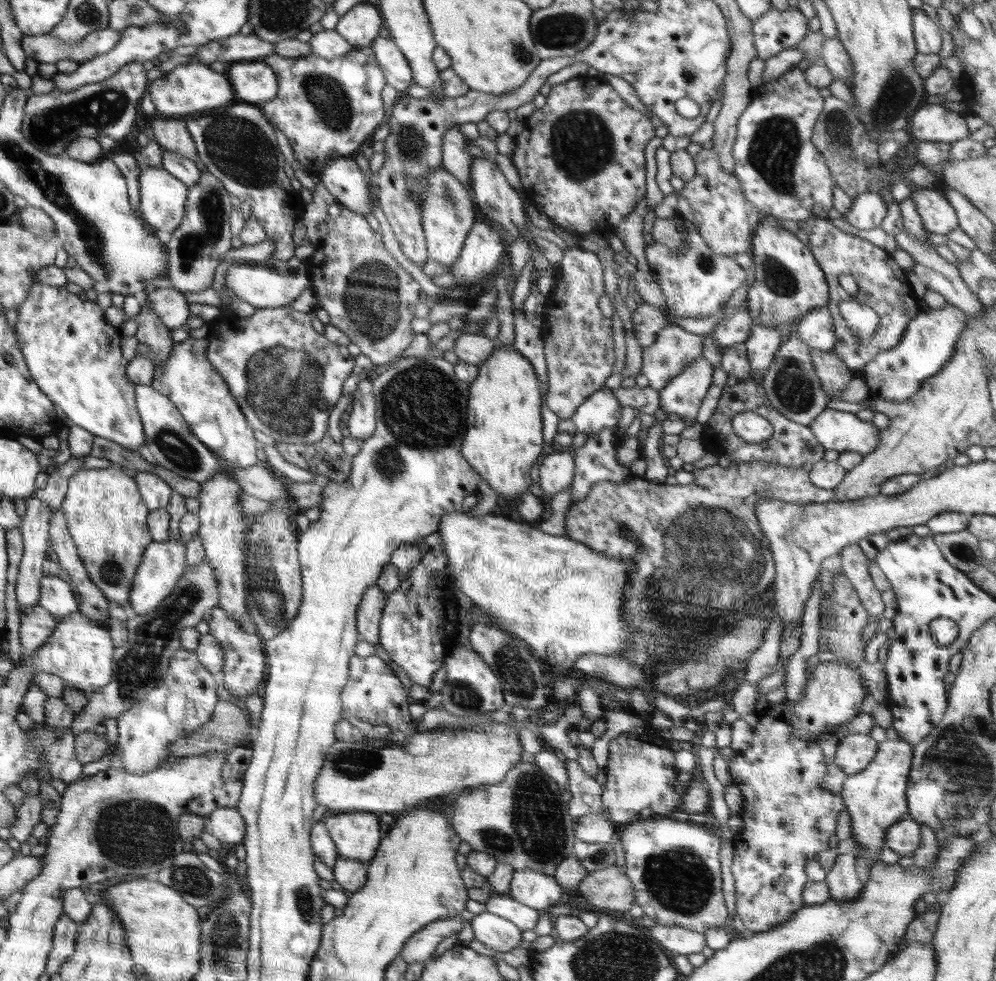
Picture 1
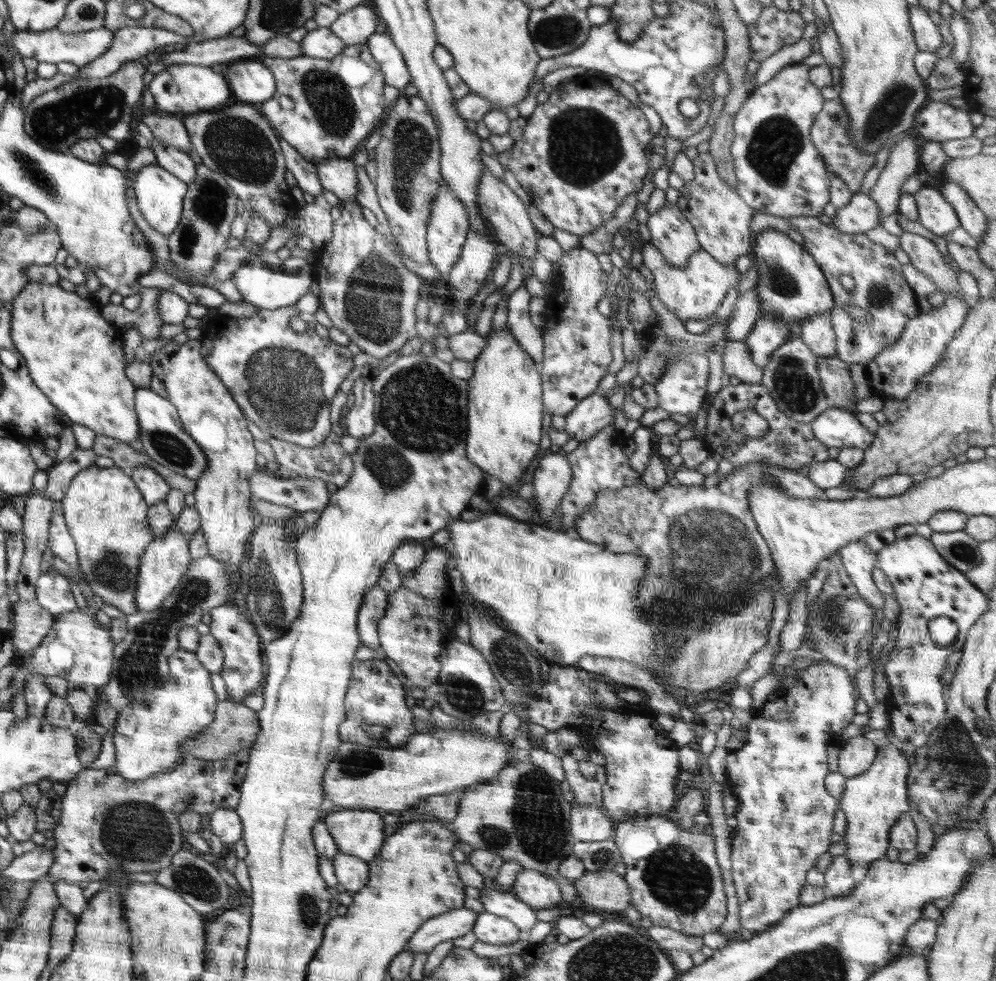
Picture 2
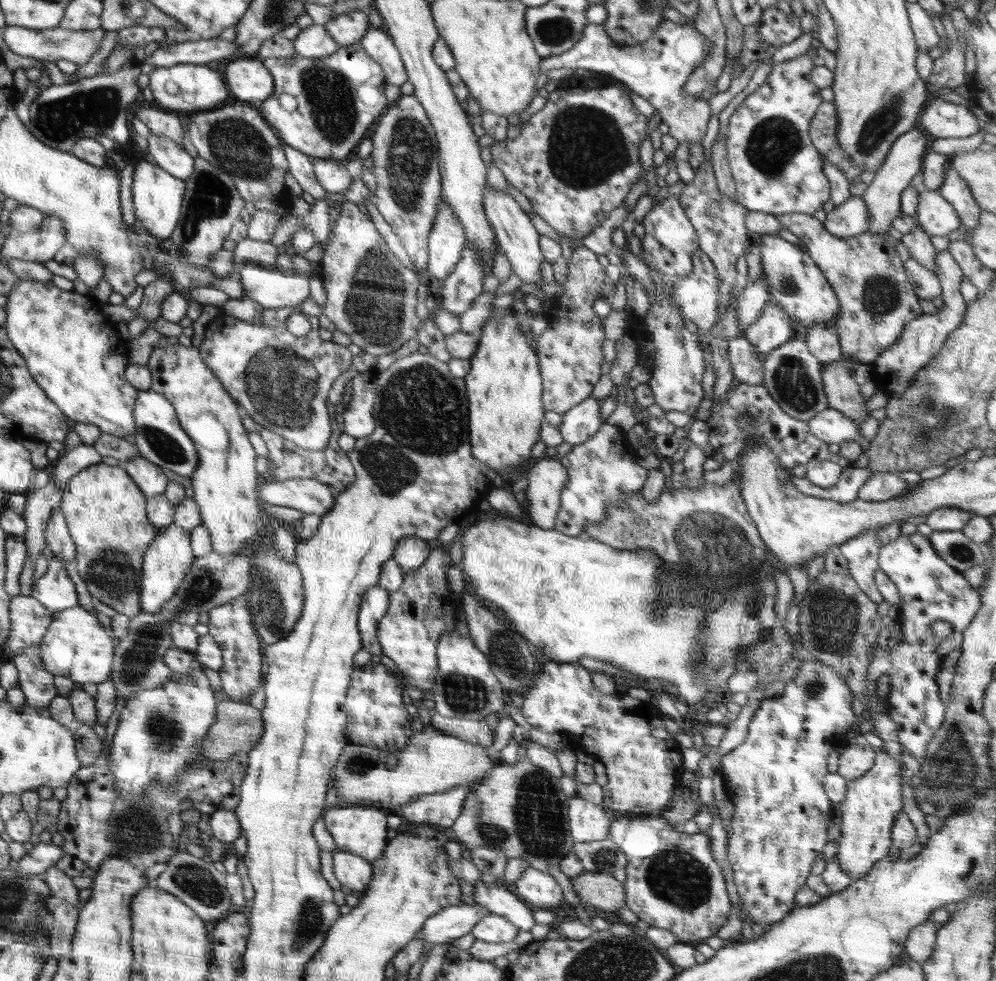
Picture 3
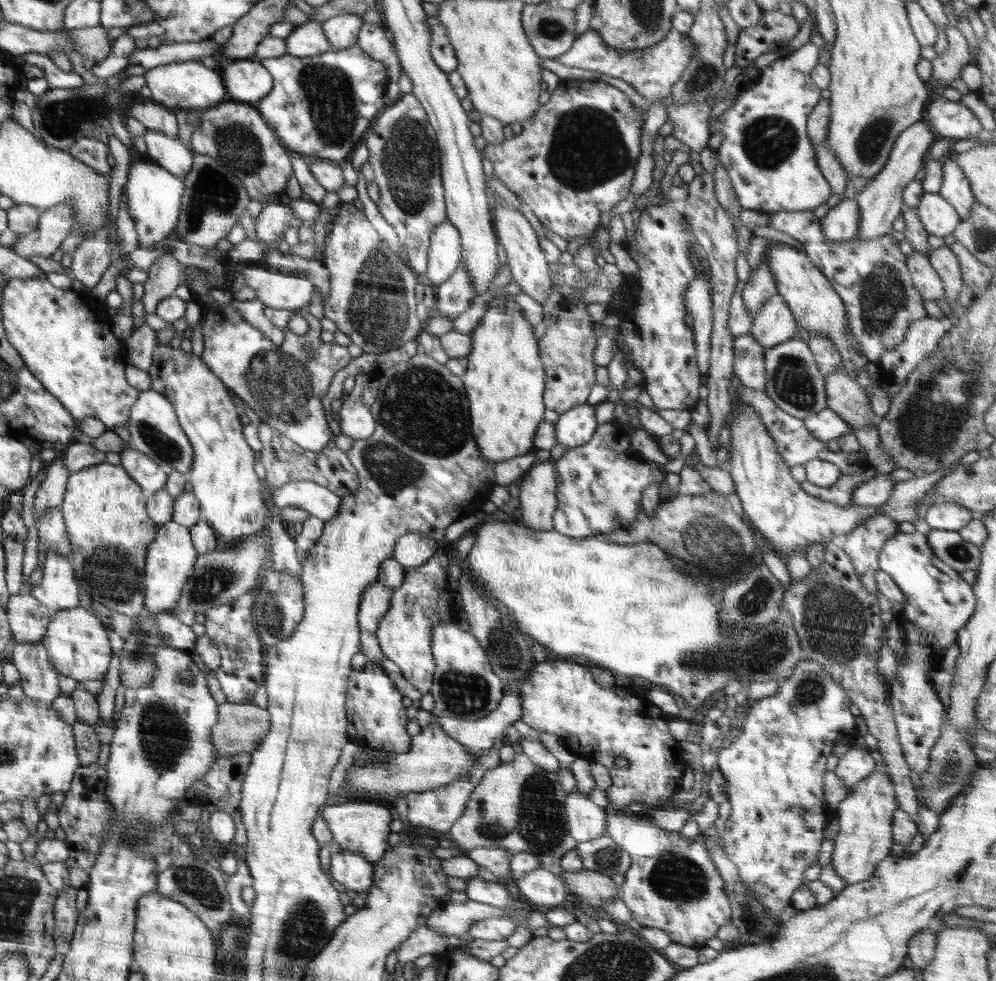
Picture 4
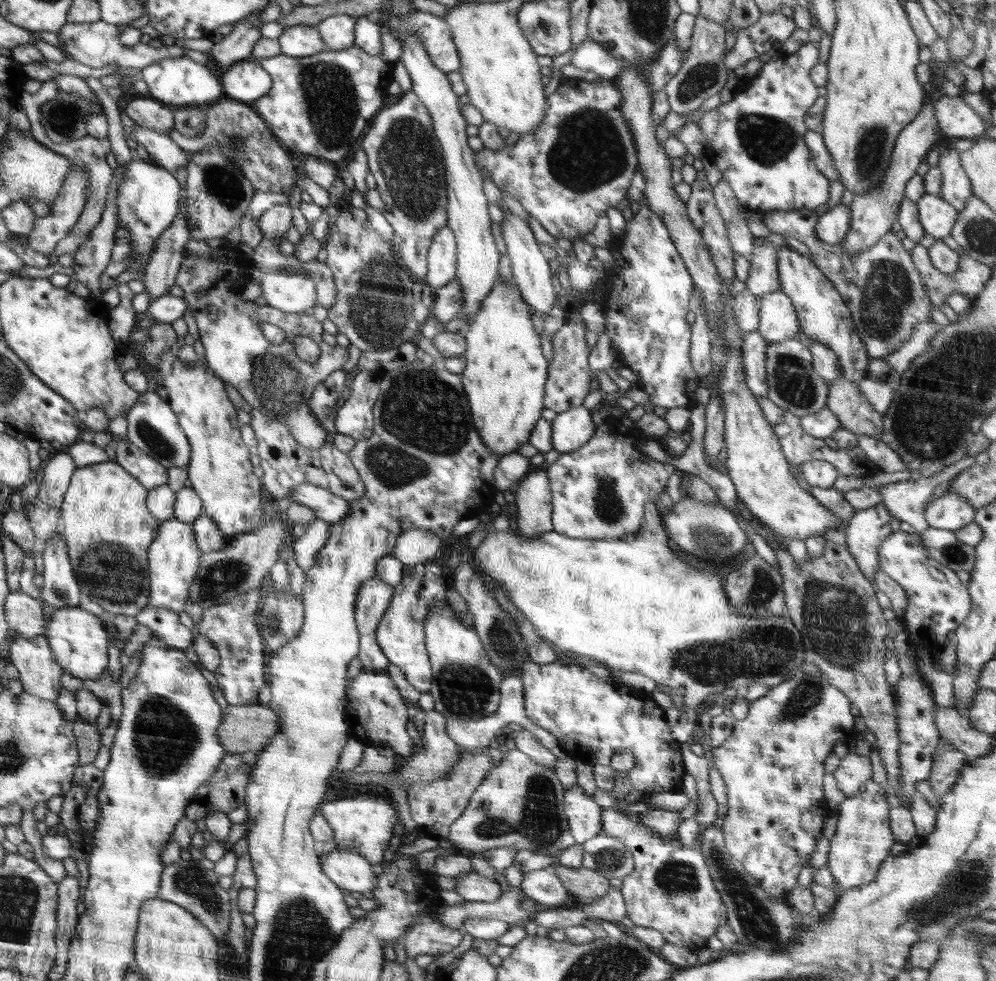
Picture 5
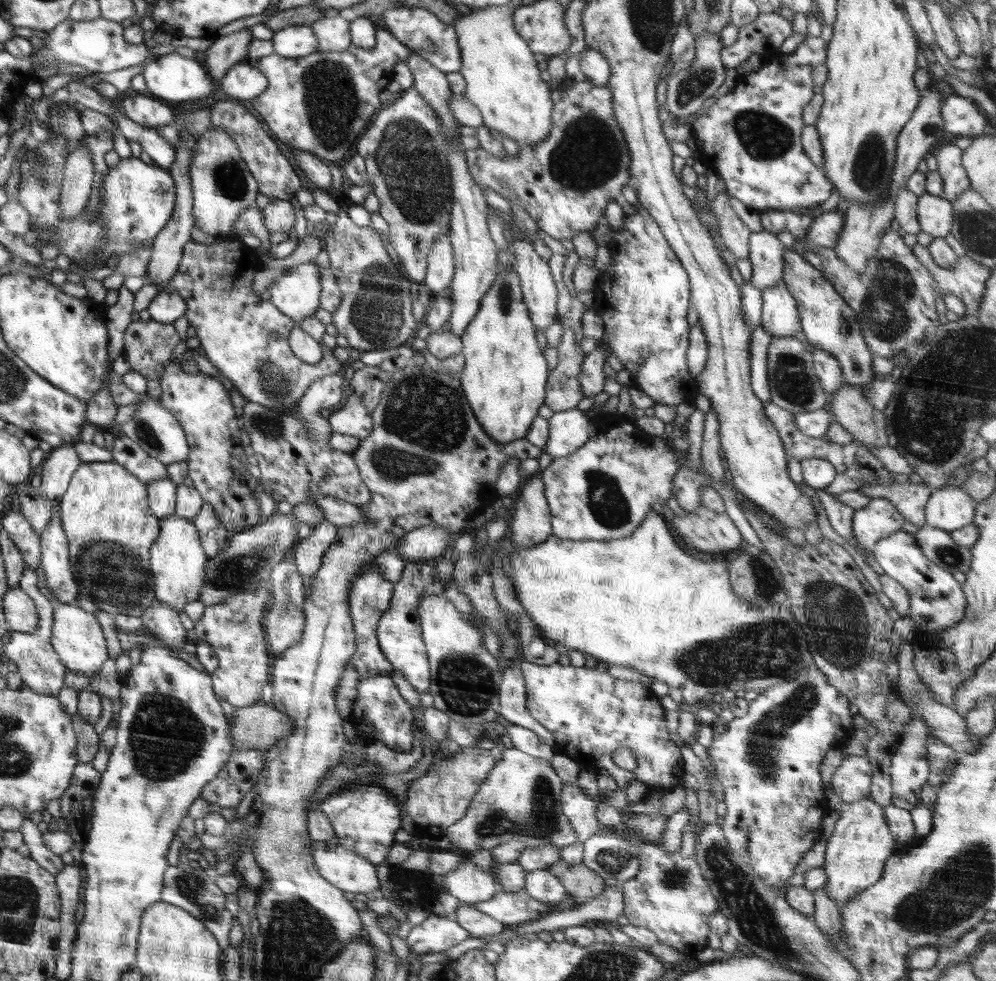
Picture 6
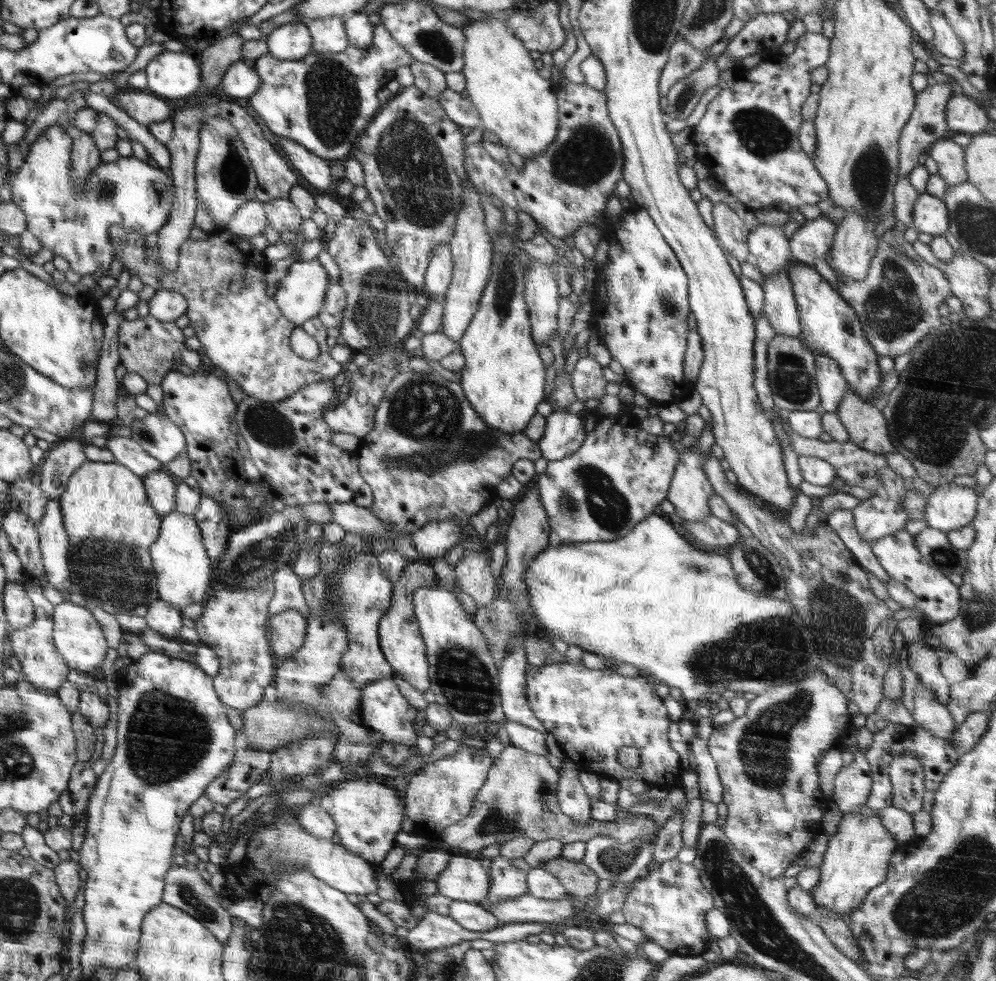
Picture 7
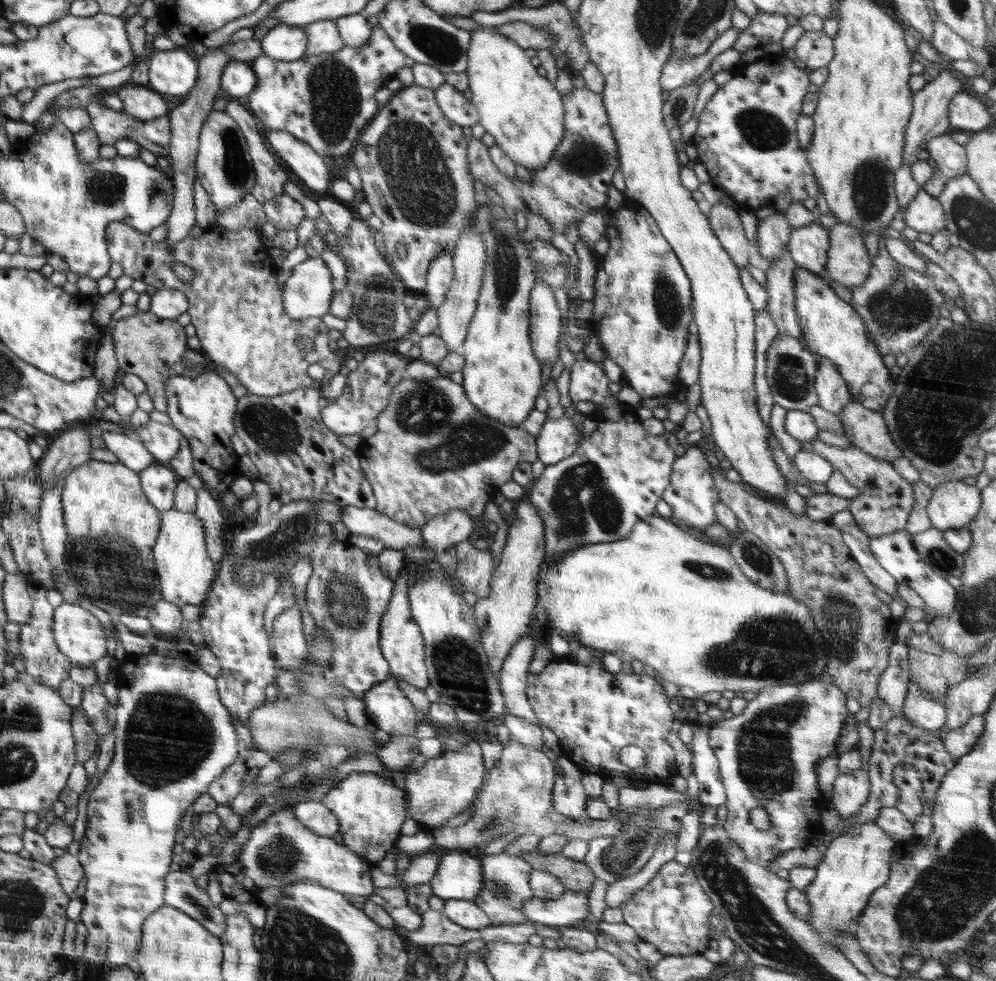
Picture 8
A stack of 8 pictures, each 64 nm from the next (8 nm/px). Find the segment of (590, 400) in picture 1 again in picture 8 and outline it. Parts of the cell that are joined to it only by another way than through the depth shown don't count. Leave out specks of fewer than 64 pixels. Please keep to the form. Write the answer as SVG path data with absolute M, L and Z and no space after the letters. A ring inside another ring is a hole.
M565 416L548 419L535 438L537 460L546 466L556 464L568 458L578 448L582 438L582 432L572 419Z

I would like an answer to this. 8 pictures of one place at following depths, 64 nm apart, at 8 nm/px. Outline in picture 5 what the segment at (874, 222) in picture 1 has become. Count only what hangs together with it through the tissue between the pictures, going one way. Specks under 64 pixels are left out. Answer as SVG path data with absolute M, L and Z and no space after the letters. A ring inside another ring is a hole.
M839 204L819 217L815 228L816 236L826 244L839 244L850 229L850 222L852 222L850 204L849 206Z

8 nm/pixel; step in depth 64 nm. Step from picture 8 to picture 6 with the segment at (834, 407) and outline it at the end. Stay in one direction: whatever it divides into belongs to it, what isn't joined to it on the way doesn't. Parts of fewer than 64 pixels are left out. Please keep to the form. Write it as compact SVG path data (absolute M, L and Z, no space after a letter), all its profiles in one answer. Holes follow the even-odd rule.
M814 347L812 349L813 369L818 377L819 383L824 389L824 392L829 397L828 402L823 406L826 411L831 410L832 403L830 399L836 394L836 391L845 383L840 364L832 354Z

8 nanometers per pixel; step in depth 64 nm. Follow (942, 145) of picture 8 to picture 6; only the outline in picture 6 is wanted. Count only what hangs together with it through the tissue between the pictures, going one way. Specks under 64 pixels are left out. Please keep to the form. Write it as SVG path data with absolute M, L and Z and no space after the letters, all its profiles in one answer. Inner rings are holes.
M944 144L934 152L938 164L937 171L943 178L945 199L950 202L971 186L962 164L962 152L955 144Z

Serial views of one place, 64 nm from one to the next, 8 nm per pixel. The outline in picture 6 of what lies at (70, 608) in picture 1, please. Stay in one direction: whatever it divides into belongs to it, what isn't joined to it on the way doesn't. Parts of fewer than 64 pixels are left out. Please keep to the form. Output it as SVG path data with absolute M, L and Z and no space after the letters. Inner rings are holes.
M58 509L56 517L52 514L47 527L39 534L42 548L40 575L55 598L54 603L75 604L79 596L79 584L72 571L68 538L62 528Z

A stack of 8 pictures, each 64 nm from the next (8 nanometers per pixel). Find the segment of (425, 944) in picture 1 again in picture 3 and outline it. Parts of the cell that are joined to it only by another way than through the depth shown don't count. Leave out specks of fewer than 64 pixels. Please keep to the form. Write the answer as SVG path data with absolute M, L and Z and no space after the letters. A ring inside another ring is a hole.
M462 902L447 906L425 920L419 937L430 946L452 941L466 936L484 915L490 913L490 910L478 903L470 905Z

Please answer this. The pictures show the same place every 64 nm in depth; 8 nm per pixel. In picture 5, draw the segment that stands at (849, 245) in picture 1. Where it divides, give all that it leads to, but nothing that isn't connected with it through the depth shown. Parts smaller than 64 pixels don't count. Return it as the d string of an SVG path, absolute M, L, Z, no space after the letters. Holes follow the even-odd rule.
M802 209L800 211L768 211L763 214L763 222L771 232L797 238L804 242L810 249L810 259L820 272L835 286L840 293L846 306L851 310L857 333L865 344L869 359L884 359L898 350L910 337L911 330L921 322L933 322L931 300L929 299L925 286L921 283L922 276L916 268L911 257L911 251L906 251L901 239L894 231L887 232L874 246L864 252L848 254L843 251L841 243L832 245L822 242L815 233L819 216L814 209Z

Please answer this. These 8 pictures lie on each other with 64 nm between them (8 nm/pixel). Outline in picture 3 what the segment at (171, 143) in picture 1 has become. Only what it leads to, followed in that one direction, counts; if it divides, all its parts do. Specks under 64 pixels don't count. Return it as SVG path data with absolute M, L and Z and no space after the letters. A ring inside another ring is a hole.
M146 106L136 112L136 118L148 126L152 135L168 138L176 144L183 145L186 133L178 116L160 111L155 106Z

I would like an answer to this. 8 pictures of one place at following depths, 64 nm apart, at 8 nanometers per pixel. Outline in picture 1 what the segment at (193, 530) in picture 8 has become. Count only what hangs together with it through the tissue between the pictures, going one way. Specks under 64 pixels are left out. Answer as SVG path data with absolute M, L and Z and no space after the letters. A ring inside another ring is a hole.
M168 537L164 542L151 542L143 555L143 562L134 577L131 590L129 613L142 616L159 608L176 587L178 580L187 573L186 548L181 540Z

